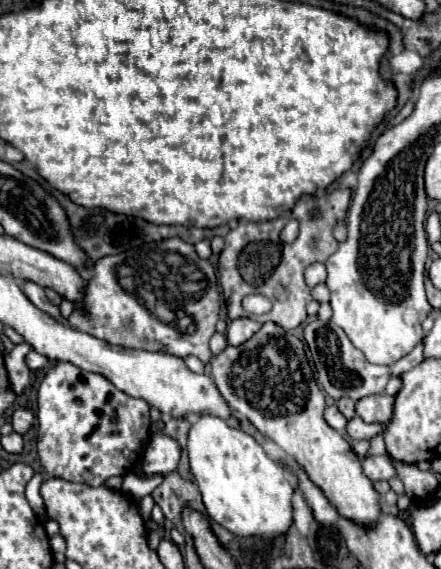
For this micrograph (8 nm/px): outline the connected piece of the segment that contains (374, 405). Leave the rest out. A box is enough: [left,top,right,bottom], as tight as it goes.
[356,394,394,422]

